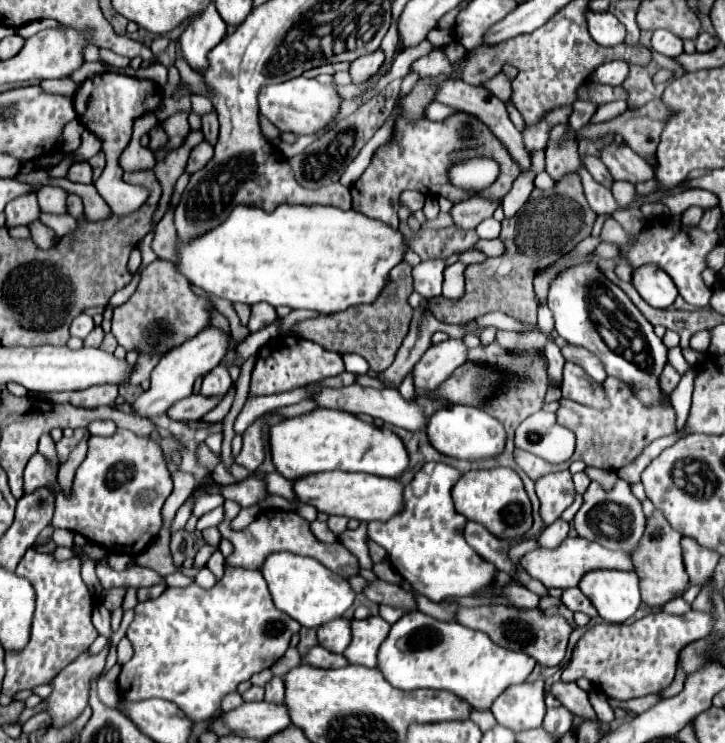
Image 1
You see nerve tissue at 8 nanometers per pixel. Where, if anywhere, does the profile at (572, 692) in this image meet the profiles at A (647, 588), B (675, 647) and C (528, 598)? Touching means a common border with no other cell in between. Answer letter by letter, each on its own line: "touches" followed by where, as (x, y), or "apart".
A: apart
B: touches (567, 681)
C: apart

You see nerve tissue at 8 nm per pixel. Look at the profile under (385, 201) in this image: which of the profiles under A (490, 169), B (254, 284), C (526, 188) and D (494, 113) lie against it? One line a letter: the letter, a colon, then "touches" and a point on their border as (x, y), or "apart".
A: touches (471, 157)
B: touches (374, 218)
C: touches (511, 187)
D: touches (495, 137)

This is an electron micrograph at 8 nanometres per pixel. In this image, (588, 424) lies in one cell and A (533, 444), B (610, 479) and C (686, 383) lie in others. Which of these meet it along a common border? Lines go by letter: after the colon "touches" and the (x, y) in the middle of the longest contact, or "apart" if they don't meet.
A: touches (569, 430)
B: touches (601, 468)
C: touches (675, 415)

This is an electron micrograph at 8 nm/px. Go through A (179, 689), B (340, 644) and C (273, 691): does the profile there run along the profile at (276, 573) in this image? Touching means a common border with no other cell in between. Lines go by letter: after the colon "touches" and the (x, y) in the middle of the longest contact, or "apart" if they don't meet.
A: touches (273, 601)
B: touches (329, 621)
C: apart

